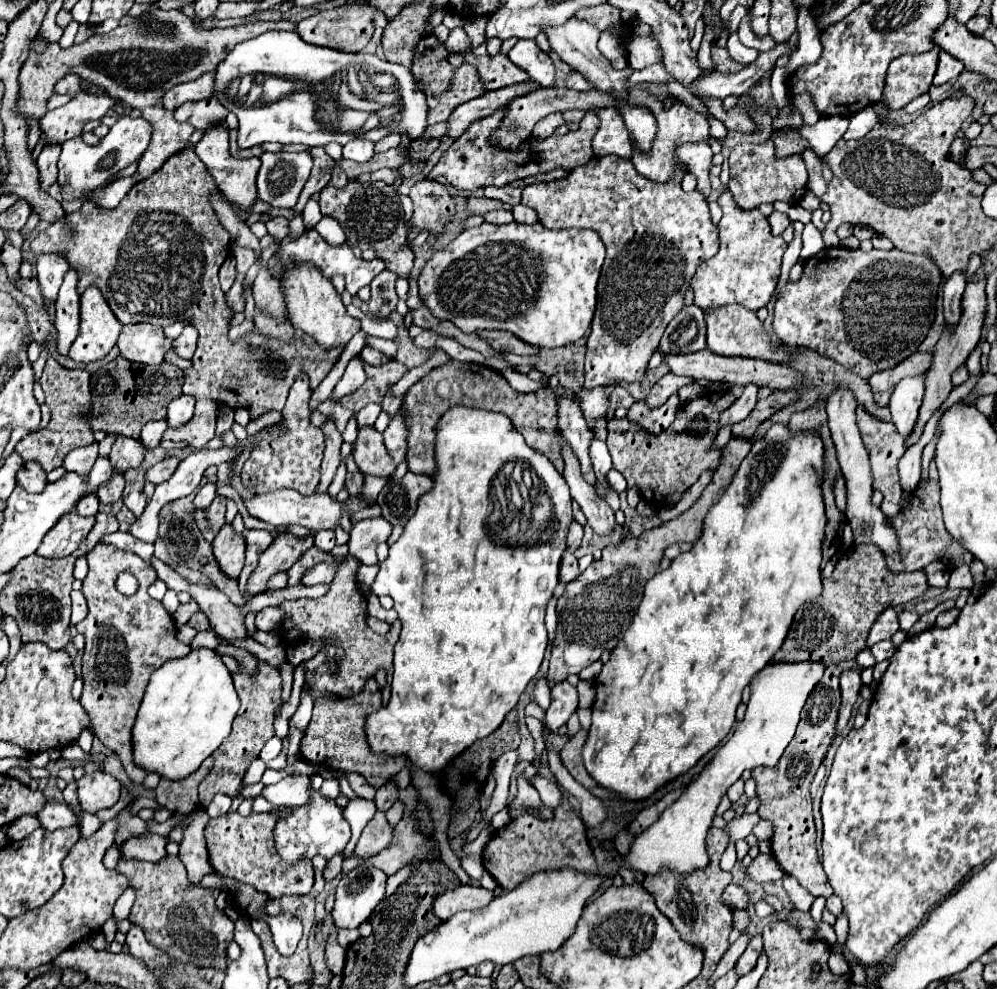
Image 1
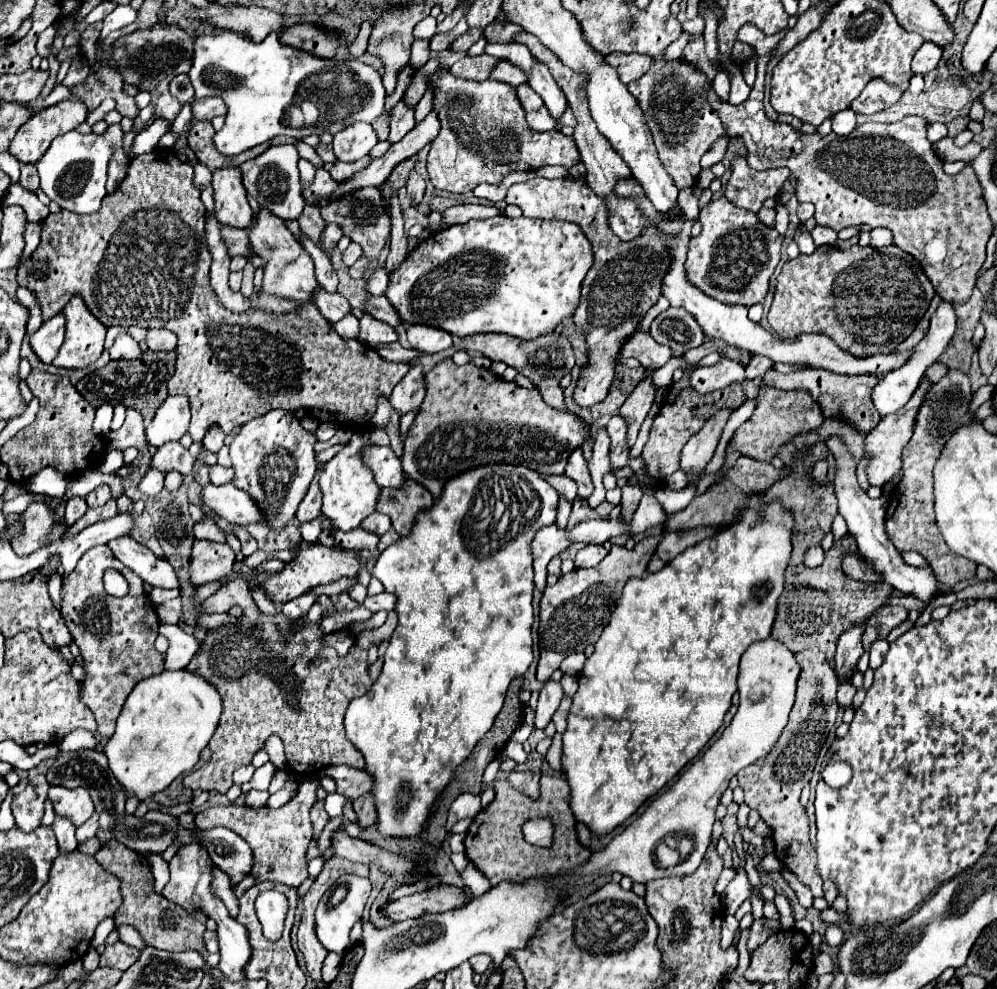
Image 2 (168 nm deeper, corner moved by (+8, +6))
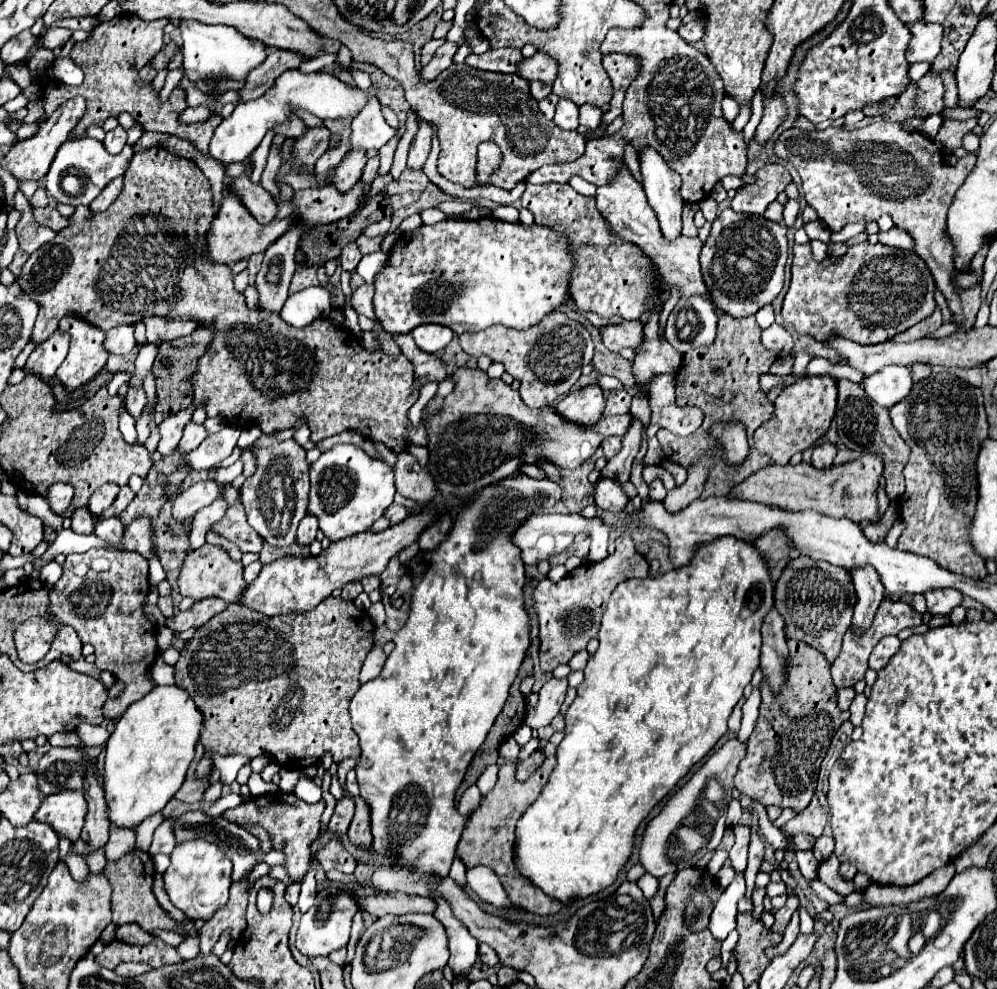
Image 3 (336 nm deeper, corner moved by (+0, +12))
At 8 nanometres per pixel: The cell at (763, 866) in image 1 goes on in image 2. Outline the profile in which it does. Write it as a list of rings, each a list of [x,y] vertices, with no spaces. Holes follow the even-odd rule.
[[[769,853],[769,855],[761,857],[761,861],[759,861],[759,867],[761,867],[765,873],[771,873],[771,871],[781,871],[781,869],[783,869],[781,861],[779,861],[779,859],[777,859],[773,853]]]

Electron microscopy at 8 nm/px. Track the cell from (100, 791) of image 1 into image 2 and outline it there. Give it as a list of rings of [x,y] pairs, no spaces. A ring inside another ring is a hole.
[[[53,785],[49,789],[49,799],[53,801],[55,813],[69,817],[77,827],[95,813],[95,805],[89,795],[89,789],[83,787],[63,789],[63,785]]]

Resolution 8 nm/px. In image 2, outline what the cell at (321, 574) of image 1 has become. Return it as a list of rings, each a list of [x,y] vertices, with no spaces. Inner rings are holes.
[[[371,513],[367,519],[363,519],[361,523],[361,529],[367,529],[369,533],[375,533],[375,535],[383,535],[391,529],[391,519],[383,513]]]

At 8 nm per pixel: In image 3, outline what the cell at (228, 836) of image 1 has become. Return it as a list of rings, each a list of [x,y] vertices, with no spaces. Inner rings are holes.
[[[275,791],[269,795],[253,797],[249,801],[241,803],[239,807],[225,811],[223,817],[229,821],[235,821],[239,825],[261,825],[261,827],[265,827],[273,839],[273,849],[285,853],[285,857],[287,857],[285,869],[289,871],[289,875],[293,879],[301,879],[301,877],[305,877],[309,863],[311,863],[311,843],[319,839],[319,825],[321,825],[323,809],[325,809],[323,801],[309,805],[305,801],[299,801],[293,793]]]

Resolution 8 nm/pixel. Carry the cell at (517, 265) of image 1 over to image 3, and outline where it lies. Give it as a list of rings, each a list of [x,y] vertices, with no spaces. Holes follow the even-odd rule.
[[[493,217],[475,221],[445,219],[435,225],[421,225],[415,231],[399,233],[385,267],[375,277],[375,317],[389,335],[409,333],[423,323],[445,325],[457,335],[483,331],[497,323],[511,329],[527,329],[565,303],[569,295],[569,271],[571,247],[563,235],[549,227],[533,225],[525,229],[521,223],[505,223]]]

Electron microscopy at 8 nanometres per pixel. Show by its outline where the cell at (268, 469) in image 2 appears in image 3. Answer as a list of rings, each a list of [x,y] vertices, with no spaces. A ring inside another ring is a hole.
[[[261,435],[257,439],[257,471],[245,479],[241,487],[241,501],[249,519],[249,525],[271,547],[289,547],[295,541],[295,531],[303,515],[307,513],[309,495],[309,463],[305,461],[305,449],[293,439],[277,441],[273,435]]]

